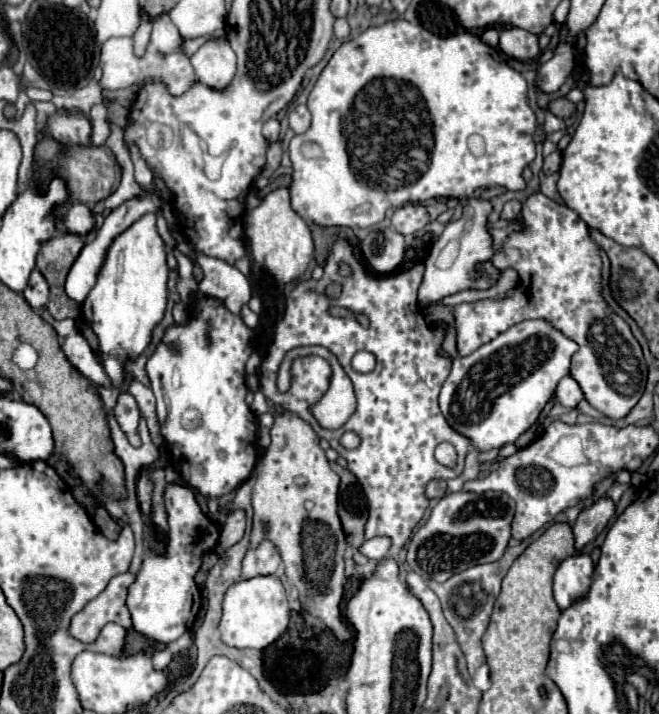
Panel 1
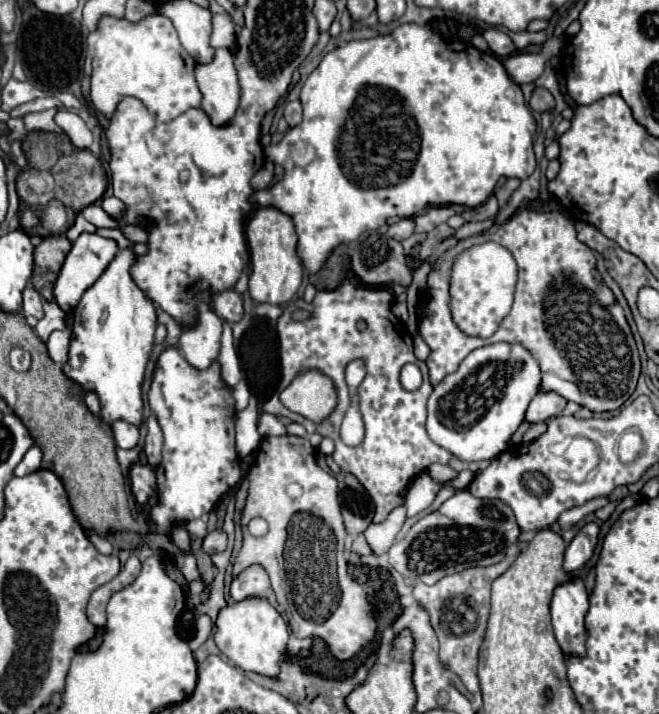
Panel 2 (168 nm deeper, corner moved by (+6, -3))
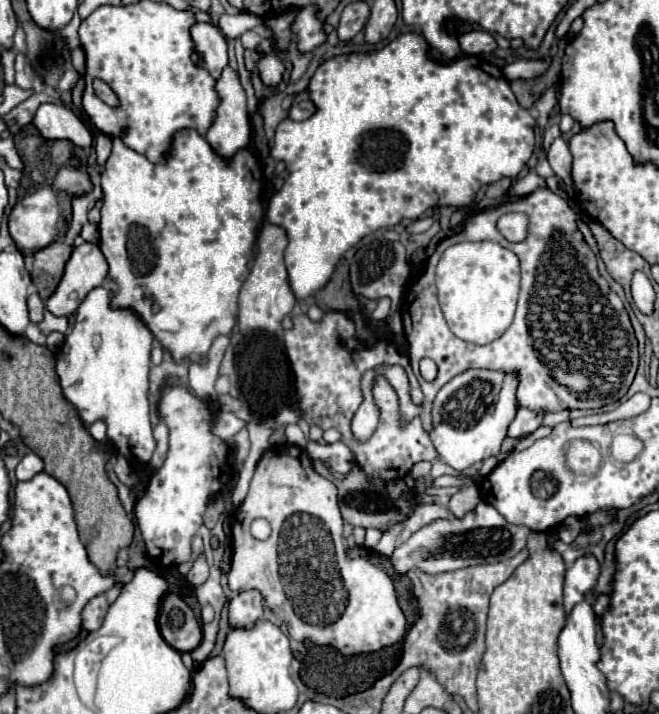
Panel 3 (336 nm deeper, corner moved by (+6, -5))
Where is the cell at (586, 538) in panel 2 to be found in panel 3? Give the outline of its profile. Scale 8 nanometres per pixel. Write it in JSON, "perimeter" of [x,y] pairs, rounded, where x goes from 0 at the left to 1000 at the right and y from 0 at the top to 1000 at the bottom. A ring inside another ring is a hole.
{"perimeter":[[[901,779],[877,782],[862,798],[859,798],[859,815],[856,815],[856,854],[859,860],[868,857],[868,852],[880,843],[886,843],[895,832],[901,832],[901,821],[910,807],[910,790]]]}

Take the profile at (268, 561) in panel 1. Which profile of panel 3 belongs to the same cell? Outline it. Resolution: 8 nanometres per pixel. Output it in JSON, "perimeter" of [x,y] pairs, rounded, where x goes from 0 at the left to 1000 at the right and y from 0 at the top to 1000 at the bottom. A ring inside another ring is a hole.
{"perimeter":[[[364,829],[346,849],[346,871],[352,880],[382,880],[398,866],[395,829]]]}

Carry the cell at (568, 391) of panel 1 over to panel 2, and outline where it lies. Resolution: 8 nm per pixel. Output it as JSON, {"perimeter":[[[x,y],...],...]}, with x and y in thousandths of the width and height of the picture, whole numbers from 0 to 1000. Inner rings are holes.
{"perimeter":[[[816,549],[813,557],[804,563],[801,577],[798,577],[798,588],[801,591],[825,591],[838,583],[853,580],[853,574],[859,571],[859,560],[844,552],[844,549]]]}

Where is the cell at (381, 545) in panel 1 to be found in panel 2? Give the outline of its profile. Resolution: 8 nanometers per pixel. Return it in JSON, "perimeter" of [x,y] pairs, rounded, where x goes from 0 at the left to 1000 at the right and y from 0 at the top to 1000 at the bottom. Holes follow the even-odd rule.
{"perimeter":[[[607,709],[607,711],[595,714],[592,723],[583,731],[561,734],[555,739],[552,751],[555,751],[555,759],[561,762],[568,779],[577,779],[577,776],[583,776],[583,773],[592,770],[592,765],[595,765],[601,748],[604,748],[604,742],[610,739],[613,728],[616,728],[616,711]]]}

